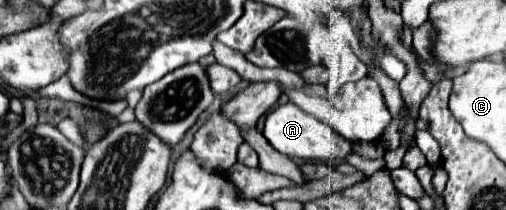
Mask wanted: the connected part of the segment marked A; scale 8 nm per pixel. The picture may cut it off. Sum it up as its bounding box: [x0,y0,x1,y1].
[264,102,382,176]

